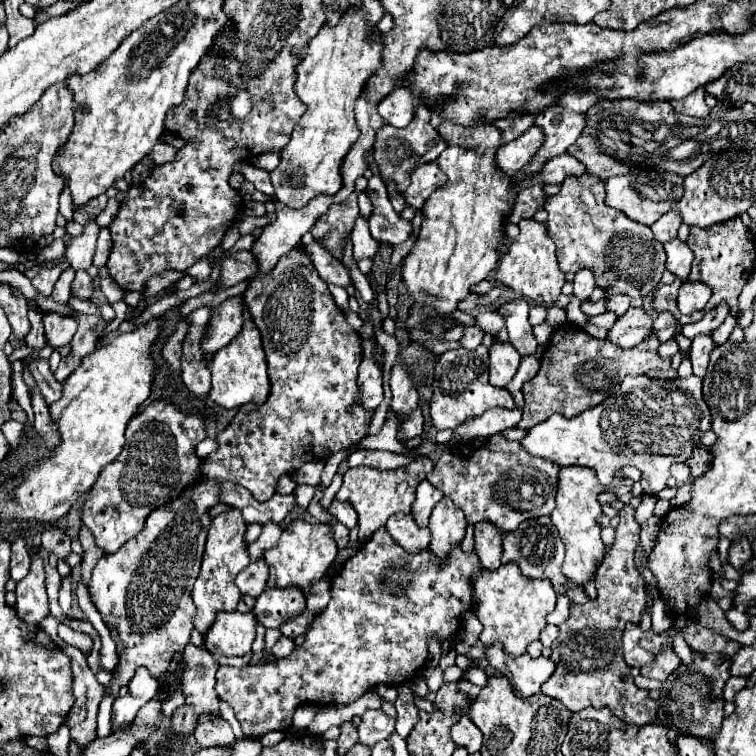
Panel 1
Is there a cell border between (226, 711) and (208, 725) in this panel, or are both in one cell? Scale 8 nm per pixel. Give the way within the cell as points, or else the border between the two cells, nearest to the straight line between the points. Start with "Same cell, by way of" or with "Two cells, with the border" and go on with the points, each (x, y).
Two cells, with the border (221, 715), (221, 717), (224, 720), (226, 720), (226, 722), (228, 722), (228, 724), (230, 724), (230, 726), (232, 727), (236, 741)

